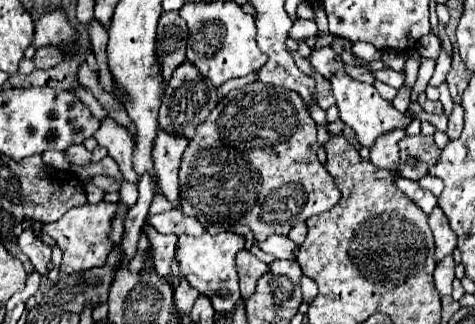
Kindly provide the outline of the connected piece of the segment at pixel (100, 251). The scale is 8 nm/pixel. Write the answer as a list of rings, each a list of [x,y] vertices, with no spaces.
[[[100,201],[96,205],[86,203],[66,211],[58,221],[46,223],[42,227],[42,233],[50,235],[64,253],[60,263],[60,273],[82,273],[86,269],[106,263],[106,257],[114,247],[110,245],[110,239],[108,239],[110,217],[114,217],[114,213],[116,213],[116,203],[106,203],[106,201]]]

